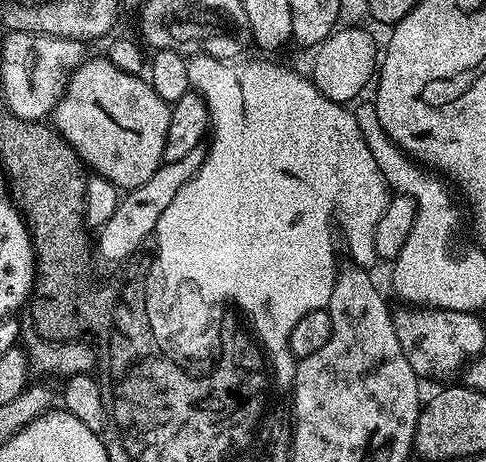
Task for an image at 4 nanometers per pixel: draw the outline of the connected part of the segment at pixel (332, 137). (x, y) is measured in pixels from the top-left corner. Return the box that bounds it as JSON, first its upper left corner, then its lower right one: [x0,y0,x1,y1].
[157,55,392,388]

